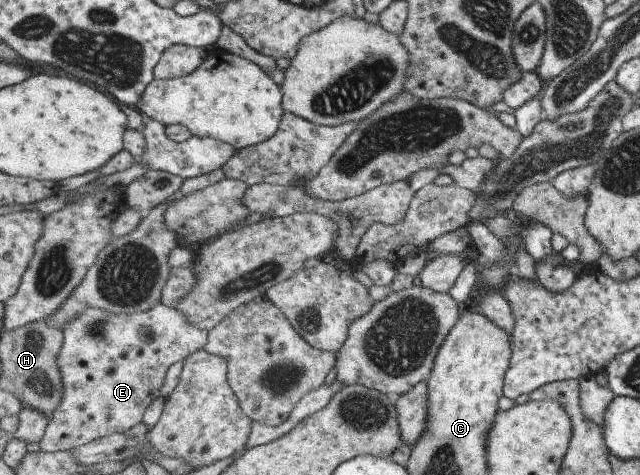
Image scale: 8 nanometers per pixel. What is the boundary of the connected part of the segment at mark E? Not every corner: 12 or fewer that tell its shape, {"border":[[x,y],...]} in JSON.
{"border":[[164,303],[88,308],[64,333],[65,394],[40,443],[140,425],[168,368],[208,345]]}

